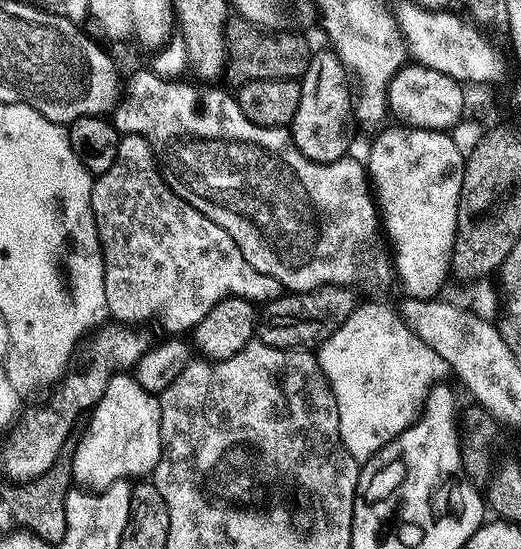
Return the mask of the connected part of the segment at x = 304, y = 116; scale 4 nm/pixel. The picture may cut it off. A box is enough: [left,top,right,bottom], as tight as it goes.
[290,48,355,163]

